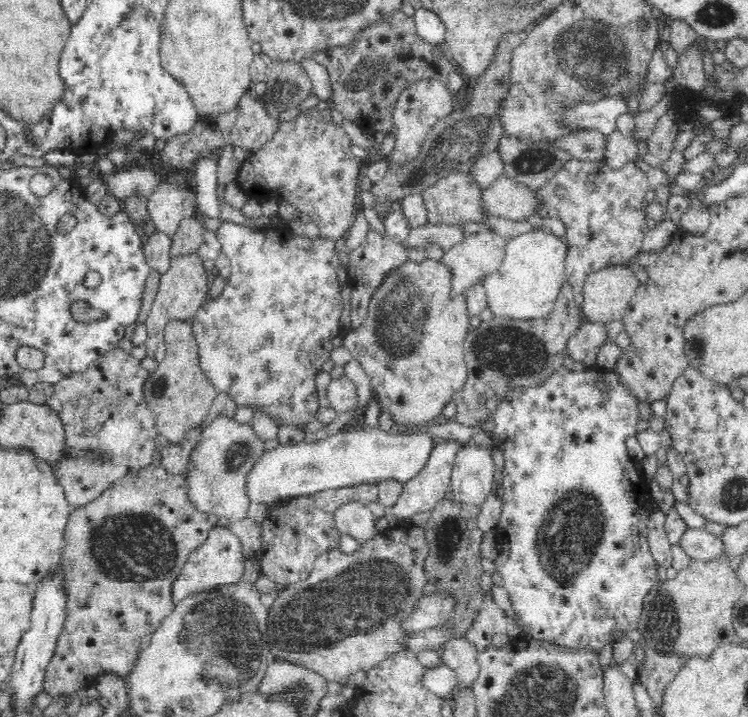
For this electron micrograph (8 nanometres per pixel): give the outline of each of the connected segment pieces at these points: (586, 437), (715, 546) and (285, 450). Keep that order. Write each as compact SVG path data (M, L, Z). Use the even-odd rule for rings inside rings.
M563 366L552 374L548 382L542 386L516 389L510 392L500 402L493 417L496 423L496 439L502 448L504 466L501 474L503 487L502 512L500 521L496 527L496 539L499 543L499 553L494 564L502 576L503 587L508 591L511 606L517 617L522 622L522 628L528 637L538 640L554 642L556 644L568 644L568 646L587 646L599 652L600 648L608 642L612 629L636 629L638 628L639 614L642 611L642 598L646 592L659 581L656 573L657 563L654 562L647 541L647 521L651 514L651 499L647 492L642 471L636 469L635 461L627 454L625 441L629 435L636 435L639 412L637 402L619 384L618 378L611 370L600 368L587 369L574 372Z
M686 528L678 538L678 545L689 558L713 558L716 554L722 554L724 547L722 541L702 528Z
M423 428L420 431L408 431L400 434L390 434L381 429L361 429L337 433L308 444L306 441L289 446L278 446L274 450L268 450L254 462L252 468L245 474L244 491L250 501L274 504L286 501L288 498L298 495L309 496L314 493L322 493L328 489L342 489L344 486L376 483L380 478L397 478L406 482L412 478L428 459L434 444Z

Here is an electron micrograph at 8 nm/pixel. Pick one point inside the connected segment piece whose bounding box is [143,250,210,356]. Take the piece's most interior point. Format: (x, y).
(184, 287)

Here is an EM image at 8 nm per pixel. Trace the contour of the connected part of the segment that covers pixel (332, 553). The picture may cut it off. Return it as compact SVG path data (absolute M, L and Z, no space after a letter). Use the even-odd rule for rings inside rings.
M338 547L324 552L321 556L316 557L315 566L312 566L312 570L310 570L309 575L304 578L304 580L286 586L280 594L277 594L269 611L267 611L266 624L269 636L267 648L269 649L270 657L280 658L296 665L305 666L317 672L320 676L323 676L326 681L342 683L350 674L368 670L370 666L374 666L394 654L406 651L406 644L404 644L404 642L406 642L406 638L408 638L411 633L403 629L403 622L406 620L406 618L404 618L406 612L402 612L402 610L404 610L404 606L408 606L408 602L412 602L412 600L416 598L416 594L414 594L414 596L408 596L408 588L410 588L410 576L408 576L408 574L412 574L412 572L406 572L406 556L398 556L398 560L388 560L388 558L384 558L384 560L382 560L382 558L362 558L360 550L362 550L362 547L354 553L345 554L340 547ZM376 618L384 618L384 620L386 620L386 618L394 618L394 620L390 620L390 622L394 622L394 624L380 624L380 622L374 624Z

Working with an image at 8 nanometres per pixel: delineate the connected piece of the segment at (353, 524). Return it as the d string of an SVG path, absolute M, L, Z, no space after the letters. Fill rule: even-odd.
M349 499L338 507L333 518L341 534L349 534L360 542L375 534L375 518L366 503Z

